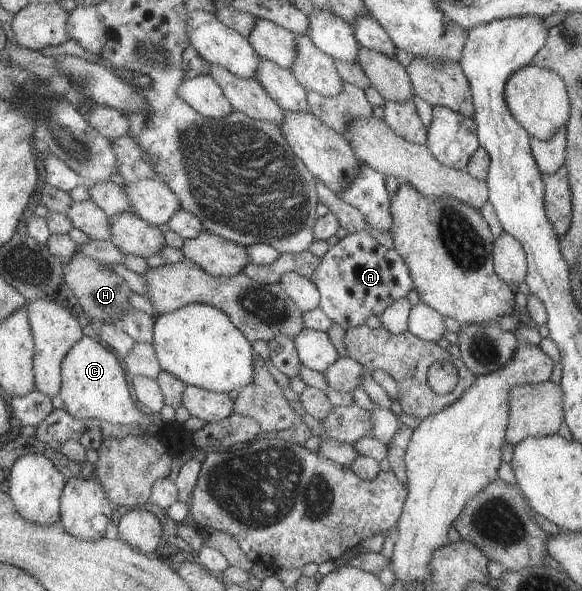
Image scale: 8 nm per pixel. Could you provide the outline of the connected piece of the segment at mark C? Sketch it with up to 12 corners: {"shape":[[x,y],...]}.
{"shape":[[86,335],[60,394],[78,419],[148,424],[114,352]]}

